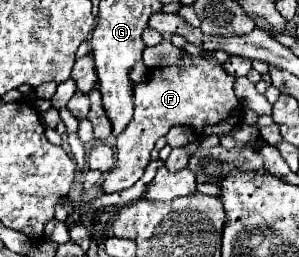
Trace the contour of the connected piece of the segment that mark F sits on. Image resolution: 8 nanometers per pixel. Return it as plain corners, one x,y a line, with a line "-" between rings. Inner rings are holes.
184,54
176,64
162,62
148,70
148,78
134,84
134,120
118,136
118,160
102,182
104,192
128,190
150,164
150,152
158,138
172,126
188,126
196,136
228,136
242,120
242,102
234,94
234,76
216,58

